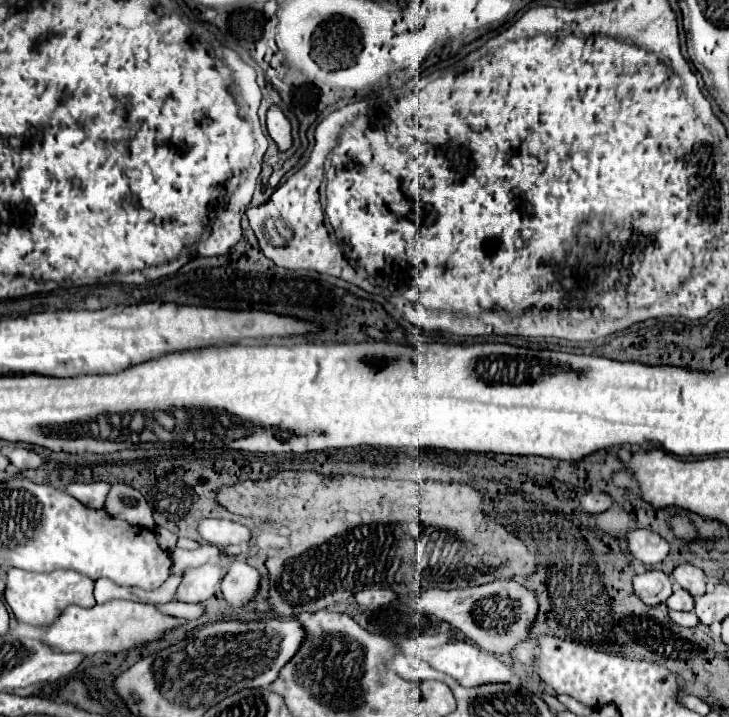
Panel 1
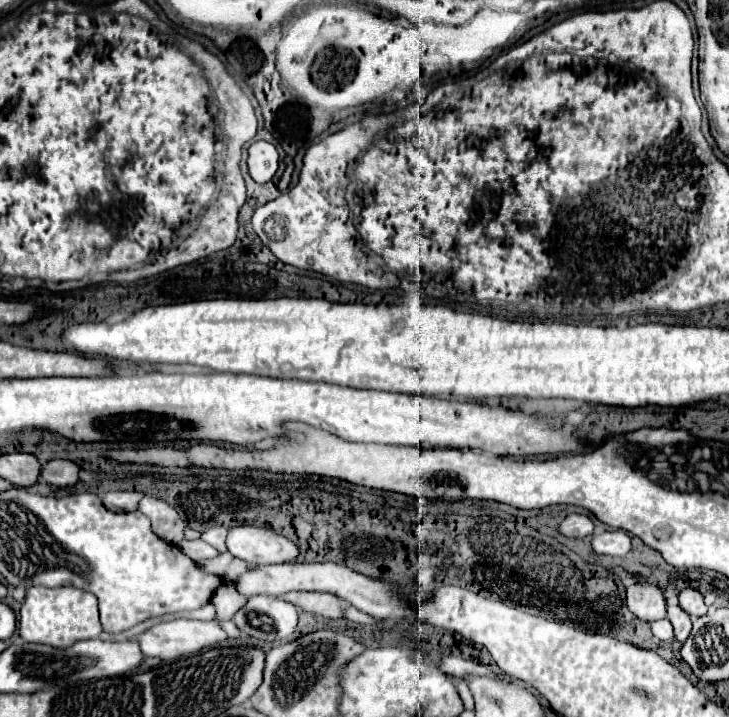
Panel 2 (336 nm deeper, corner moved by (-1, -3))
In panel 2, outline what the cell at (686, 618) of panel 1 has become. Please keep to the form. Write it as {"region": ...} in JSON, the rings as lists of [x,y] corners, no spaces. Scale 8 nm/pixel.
{"region":[[[663,618],[663,620],[659,620],[659,622],[653,622],[651,624],[651,630],[653,630],[653,634],[659,638],[659,640],[673,640],[675,636],[673,636],[673,626],[671,626],[671,622],[667,620],[667,618]]]}

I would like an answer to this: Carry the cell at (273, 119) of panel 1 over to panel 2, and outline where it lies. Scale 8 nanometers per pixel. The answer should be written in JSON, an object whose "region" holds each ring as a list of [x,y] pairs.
{"region":[[[259,140],[249,146],[249,174],[255,182],[263,184],[273,178],[279,166],[279,152],[271,142]]]}

